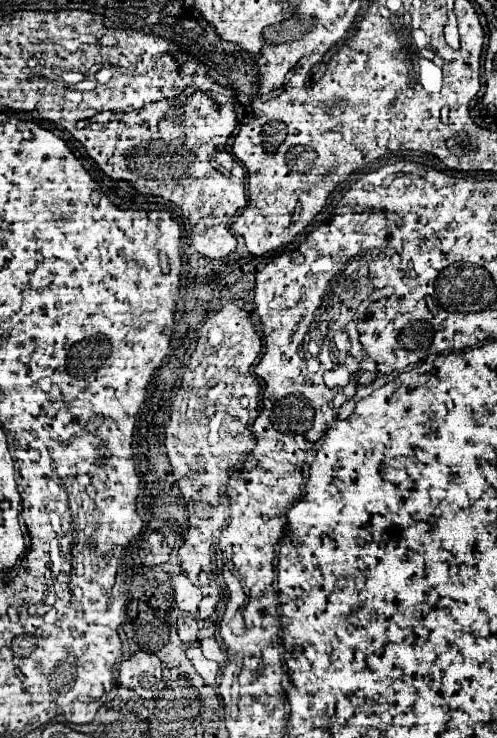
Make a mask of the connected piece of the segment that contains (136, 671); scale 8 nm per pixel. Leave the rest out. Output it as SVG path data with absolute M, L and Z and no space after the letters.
M138 651L130 659L120 663L118 685L132 689L144 699L154 699L160 689L164 689L160 659L152 653Z

